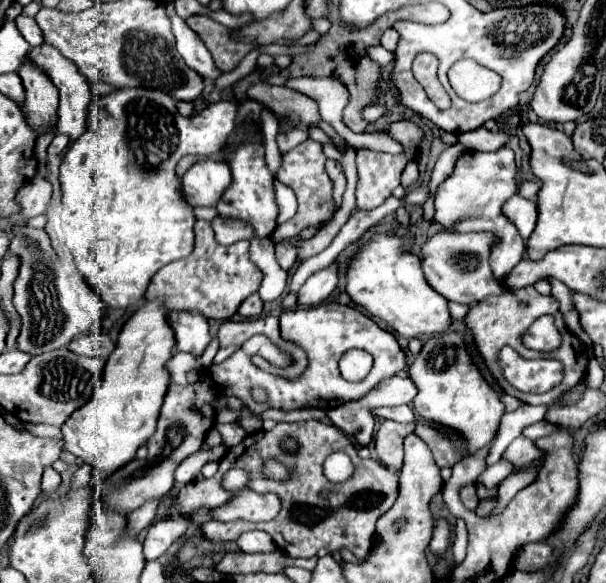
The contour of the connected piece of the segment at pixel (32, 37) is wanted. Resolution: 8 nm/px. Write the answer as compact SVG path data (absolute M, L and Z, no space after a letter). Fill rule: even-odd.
M18 16L18 18L16 18L16 26L18 26L18 30L22 32L22 36L30 42L30 46L36 46L36 44L42 44L42 42L44 42L42 30L36 26L34 18Z

